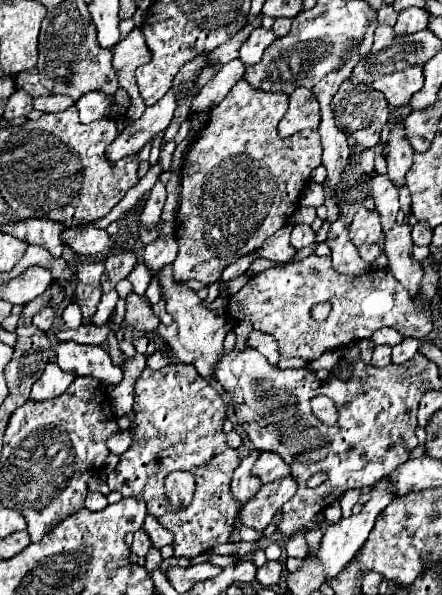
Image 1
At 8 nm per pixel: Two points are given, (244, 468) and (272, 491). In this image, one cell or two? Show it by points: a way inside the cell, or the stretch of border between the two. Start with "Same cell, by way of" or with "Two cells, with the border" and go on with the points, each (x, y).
Two cells, with the border (241, 504), (245, 503), (248, 500), (248, 497), (252, 497), (252, 495), (255, 495), (256, 491), (259, 491), (259, 488), (261, 487), (262, 483)

